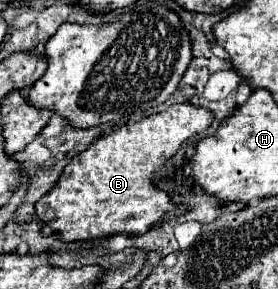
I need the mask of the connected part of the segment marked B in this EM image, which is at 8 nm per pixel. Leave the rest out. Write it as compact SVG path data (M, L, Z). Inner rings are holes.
M175 103L169 109L149 115L141 119L139 123L127 123L111 133L105 133L97 141L93 141L79 157L73 157L69 165L63 169L55 189L51 189L45 197L35 203L37 217L47 223L55 233L63 237L63 241L81 241L81 239L97 239L105 235L117 235L117 233L131 233L131 235L143 235L149 229L163 225L171 219L183 217L191 211L185 203L173 203L171 195L167 191L161 191L153 183L153 173L165 167L165 163L175 155L175 151L191 137L201 131L205 131L213 121L213 111L205 107L197 107L191 103Z

